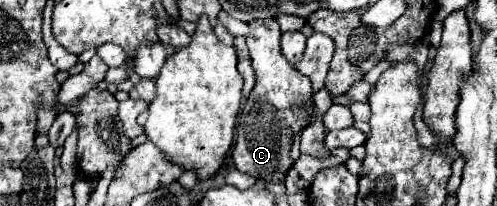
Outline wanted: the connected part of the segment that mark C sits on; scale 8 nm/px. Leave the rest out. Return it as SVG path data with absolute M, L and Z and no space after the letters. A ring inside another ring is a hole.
M273 18L249 22L249 34L245 36L257 82L237 116L233 162L239 172L245 172L263 182L285 182L293 164L289 156L293 136L307 128L315 116L313 110L305 110L313 98L311 82L307 76L295 72L293 64L289 64L287 58L279 52L279 38L281 30ZM295 106L297 110L293 110Z

